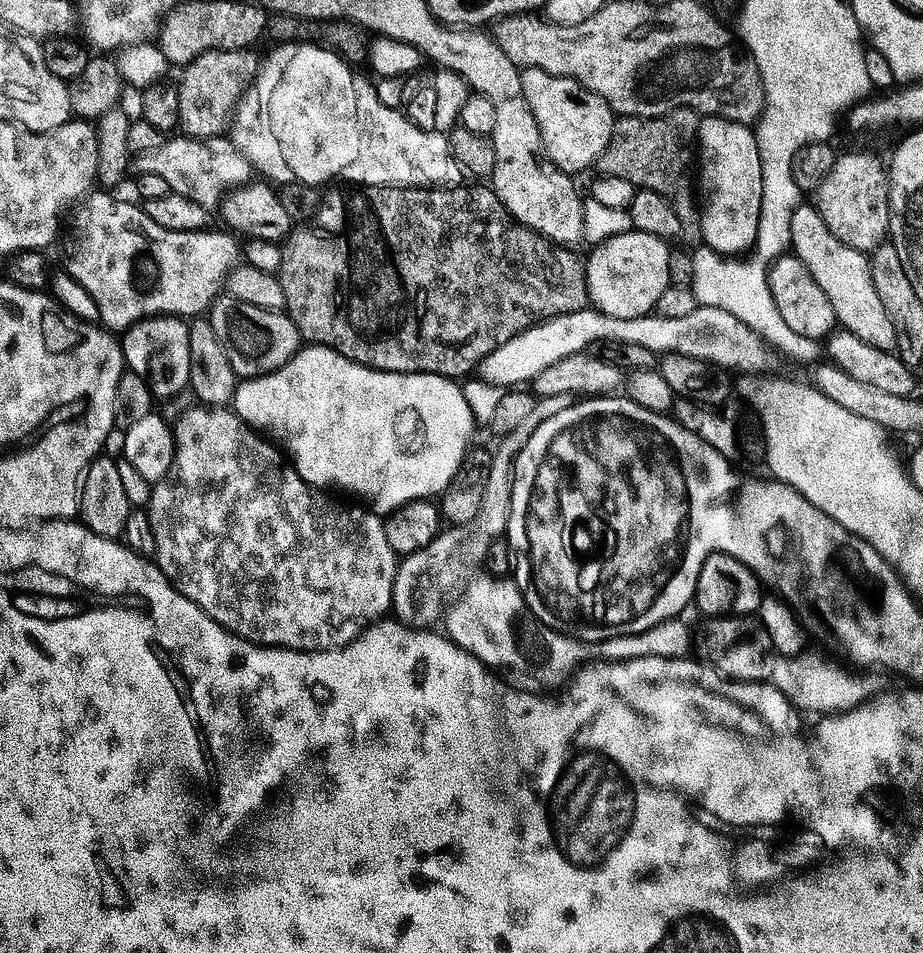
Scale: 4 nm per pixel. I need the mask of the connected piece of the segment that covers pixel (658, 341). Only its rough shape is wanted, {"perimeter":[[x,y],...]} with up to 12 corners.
{"perimeter":[[717,307],[685,318],[587,308],[528,328],[476,372],[529,385],[594,344],[765,373],[756,332]]}

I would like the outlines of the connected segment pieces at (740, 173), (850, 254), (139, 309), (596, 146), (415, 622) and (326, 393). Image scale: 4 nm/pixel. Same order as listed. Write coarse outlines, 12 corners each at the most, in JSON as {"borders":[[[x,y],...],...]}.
{"borders":[[[700,124],[703,238],[720,255],[756,243],[755,131]],[[816,207],[794,214],[791,251],[826,290],[837,323],[897,347],[865,253],[838,242]],[[104,190],[71,217],[66,270],[103,327],[203,317],[242,248],[162,230]],[[523,69],[554,166],[599,165],[612,107],[565,76]],[[572,394],[539,399],[503,437],[478,518],[397,567],[392,612],[443,621],[507,535],[517,458]],[[305,347],[241,383],[313,489],[443,497],[478,428],[461,385]]]}

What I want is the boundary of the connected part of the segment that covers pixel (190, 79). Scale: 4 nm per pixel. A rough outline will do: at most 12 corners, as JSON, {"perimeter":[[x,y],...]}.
{"perimeter":[[252,50],[183,69],[180,126],[223,137],[262,72]]}

